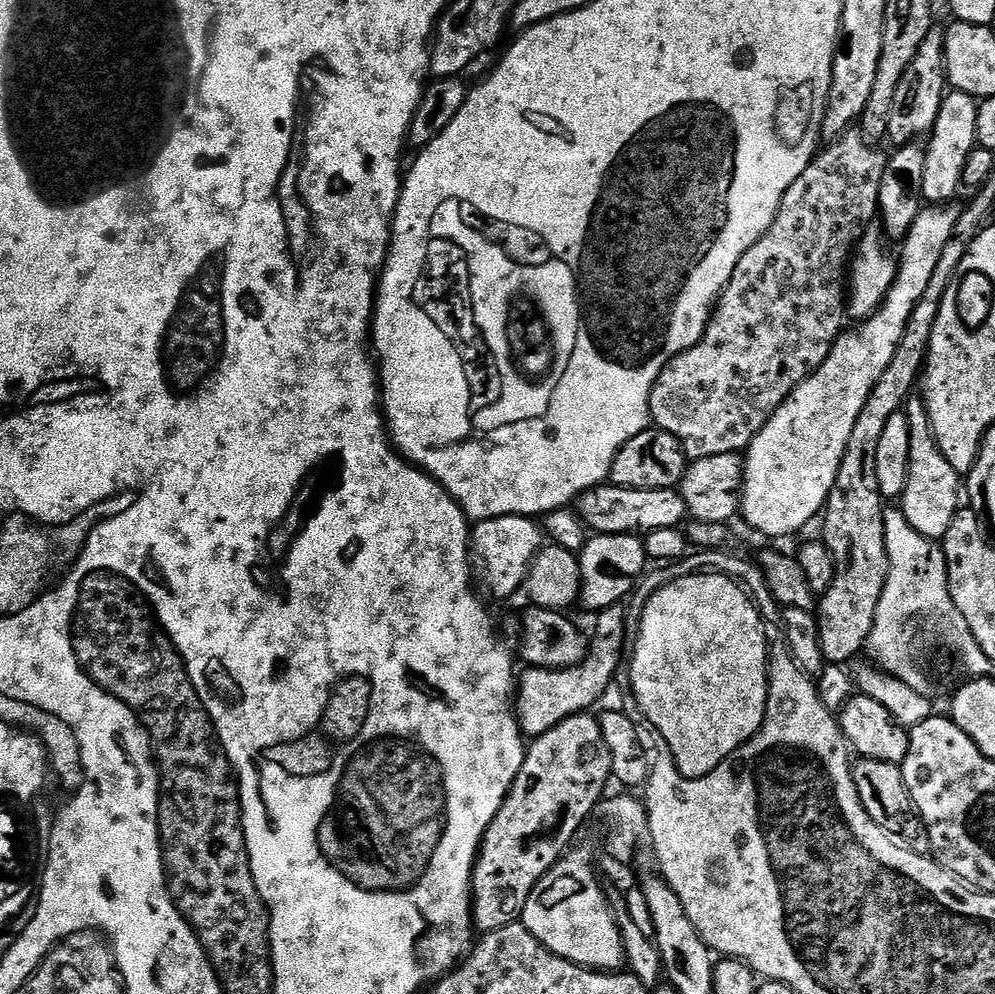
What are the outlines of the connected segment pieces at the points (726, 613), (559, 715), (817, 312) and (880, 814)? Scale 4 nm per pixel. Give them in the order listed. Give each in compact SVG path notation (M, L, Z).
M706 571L664 584L651 598L643 601L642 608L644 613L640 616L640 633L636 636L636 649L632 652L631 699L638 702L640 713L650 721L654 730L658 730L662 738L666 738L666 746L670 746L670 754L674 758L676 769L683 774L684 779L702 778L715 770L726 758L730 758L734 750L742 747L764 725L764 715L768 705L768 657L770 655L770 643L768 644L768 636L764 633L765 621L756 605L752 603L752 597L736 581Z
M623 607L603 609L595 617L596 633L590 636L588 657L580 664L569 668L525 667L519 673L514 693L516 718L525 737L535 738L546 734L558 722L580 712L595 709L595 704L604 696L608 683L620 668L620 655L624 652L624 612Z
M860 130L845 132L827 147L817 151L808 169L786 190L770 230L742 254L704 337L664 367L650 394L651 423L674 434L689 461L714 458L714 454L743 453L784 399L826 362L840 333L845 331L846 281L852 251L872 219L877 219L878 190L888 156L880 153L876 149L879 147Z
M860 758L853 763L852 773L854 784L858 786L858 798L862 798L862 806L866 806L866 814L870 814L870 818L874 818L874 822L878 822L884 832L899 840L909 850L917 852L920 856L928 856L932 851L932 843L926 826L910 798L910 790L906 790L900 765Z

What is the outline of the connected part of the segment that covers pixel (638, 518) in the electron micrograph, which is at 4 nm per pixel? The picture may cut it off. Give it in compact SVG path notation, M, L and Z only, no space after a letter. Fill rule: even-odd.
M611 482L583 492L575 501L574 511L596 534L647 534L656 530L680 528L689 519L686 502L676 488L634 490Z

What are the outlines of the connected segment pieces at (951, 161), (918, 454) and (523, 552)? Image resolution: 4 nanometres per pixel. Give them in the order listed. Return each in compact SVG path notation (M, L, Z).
M952 90L945 95L942 110L938 110L938 118L926 142L926 174L922 192L924 200L929 205L939 206L955 201L956 195L962 192L966 164L973 150L978 146L976 135L978 134L979 109L977 97L970 94Z
M923 395L909 396L906 411L910 422L910 470L906 478L906 490L899 497L898 507L906 522L910 522L918 534L927 540L940 542L962 507L962 476L954 470L954 466L950 466L950 462L946 462L946 454L942 454L934 438Z
M499 516L489 520L477 520L470 532L470 548L480 559L480 568L478 564L478 576L484 579L484 584L497 596L498 599L504 600L507 596L512 596L517 591L523 589L530 566L534 558L540 553L541 548L546 543L546 532L543 527L533 517L530 516Z

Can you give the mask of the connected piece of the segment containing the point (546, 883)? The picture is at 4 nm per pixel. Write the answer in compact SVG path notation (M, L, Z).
M586 849L569 851L534 886L522 923L554 954L585 966L620 966L624 947L605 889L600 889L592 856Z

